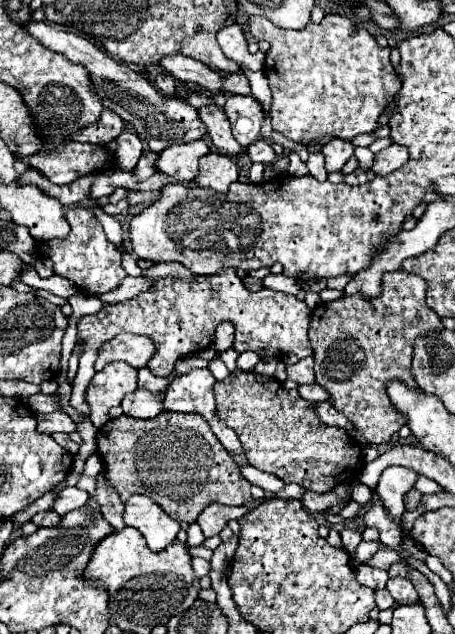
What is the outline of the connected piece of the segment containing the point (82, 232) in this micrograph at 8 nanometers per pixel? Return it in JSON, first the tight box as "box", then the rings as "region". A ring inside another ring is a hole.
{"box":[36,205,126,295],"region":[[[72,205],[64,209],[64,215],[70,225],[68,237],[36,241],[36,249],[52,261],[56,275],[70,279],[78,289],[84,289],[86,293],[92,293],[92,295],[100,295],[116,289],[120,281],[126,277],[126,271],[122,269],[122,263],[120,263],[122,251],[106,239],[100,221],[92,215],[90,209]]]}

